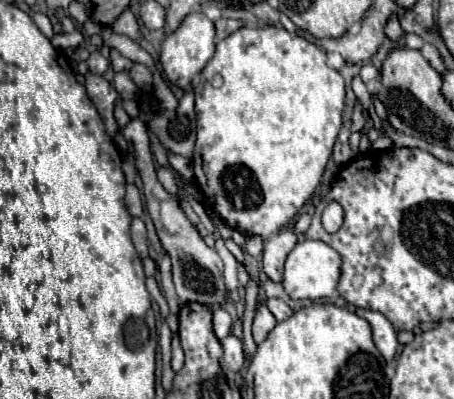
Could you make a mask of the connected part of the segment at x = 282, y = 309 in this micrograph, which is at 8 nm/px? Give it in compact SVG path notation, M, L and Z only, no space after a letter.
M268 299L266 307L276 317L276 321L284 321L284 319L288 319L292 315L292 309L282 299Z

